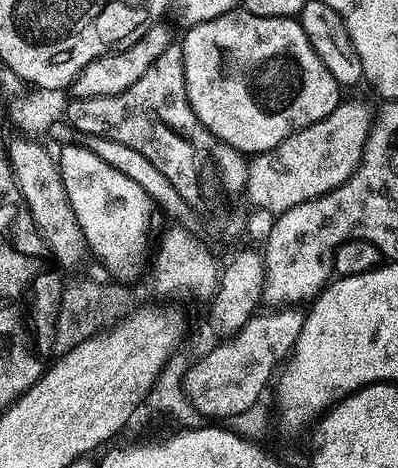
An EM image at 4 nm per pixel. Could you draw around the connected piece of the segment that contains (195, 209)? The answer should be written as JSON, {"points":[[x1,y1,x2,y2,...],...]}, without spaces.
{"points":[[173,44,157,56,157,61,125,92,113,96,96,98,72,97,65,106,65,118,72,129,80,135,92,134,95,137,108,138,126,147,141,152,157,171,165,176,176,188,188,211,196,214,207,225,207,230,215,238,239,238,247,226,247,170,249,162,238,150,218,138,209,128,203,126,189,102,185,88,185,64,182,45]]}

